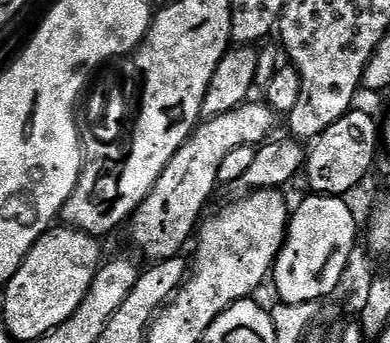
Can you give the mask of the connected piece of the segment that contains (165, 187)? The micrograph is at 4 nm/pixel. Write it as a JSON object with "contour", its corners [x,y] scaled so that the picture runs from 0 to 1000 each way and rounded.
{"contour":[[[631,297],[582,332],[541,338],[508,359],[492,397],[428,478],[428,496],[418,501],[387,566],[341,621],[326,668],[331,665],[344,717],[372,732],[374,761],[446,755],[462,738],[454,732],[482,706],[485,685],[508,673],[515,615],[533,601],[546,557],[559,557],[562,548],[562,484],[572,484],[572,461],[582,461],[592,437],[626,420],[667,423],[703,394],[700,370],[715,350],[713,329],[677,297],[649,300]]]}

